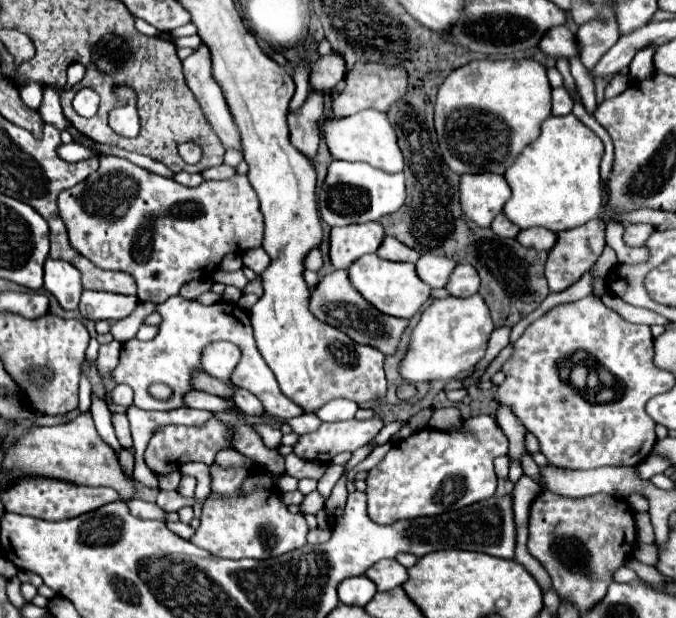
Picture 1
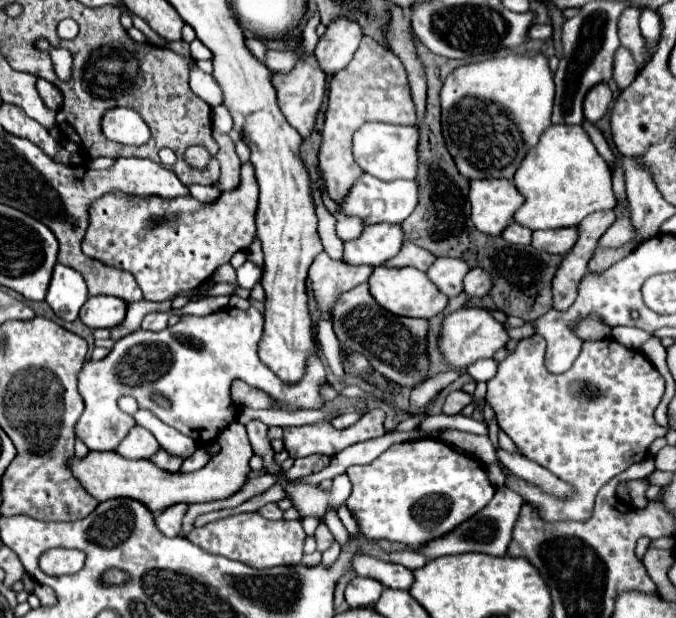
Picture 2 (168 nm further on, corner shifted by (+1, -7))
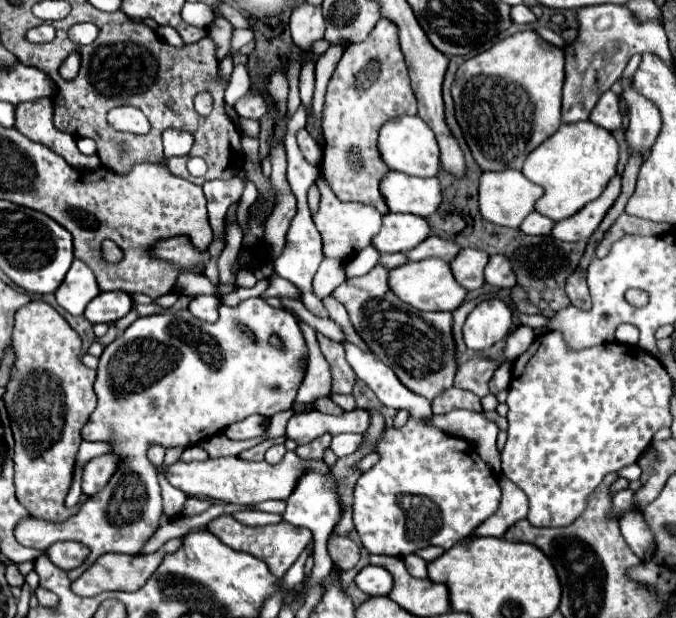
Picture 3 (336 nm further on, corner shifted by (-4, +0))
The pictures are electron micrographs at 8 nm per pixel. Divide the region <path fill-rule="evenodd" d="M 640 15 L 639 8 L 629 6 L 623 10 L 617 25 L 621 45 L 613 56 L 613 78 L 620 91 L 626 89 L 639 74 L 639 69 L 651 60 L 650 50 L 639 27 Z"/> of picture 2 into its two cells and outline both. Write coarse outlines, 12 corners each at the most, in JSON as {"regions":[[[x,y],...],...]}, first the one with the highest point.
{"regions":[[[623,10],[617,25],[621,46],[629,48],[638,69],[651,60],[639,27],[641,10]],[[620,45],[613,56],[613,78],[626,89],[639,69],[633,53]]]}

